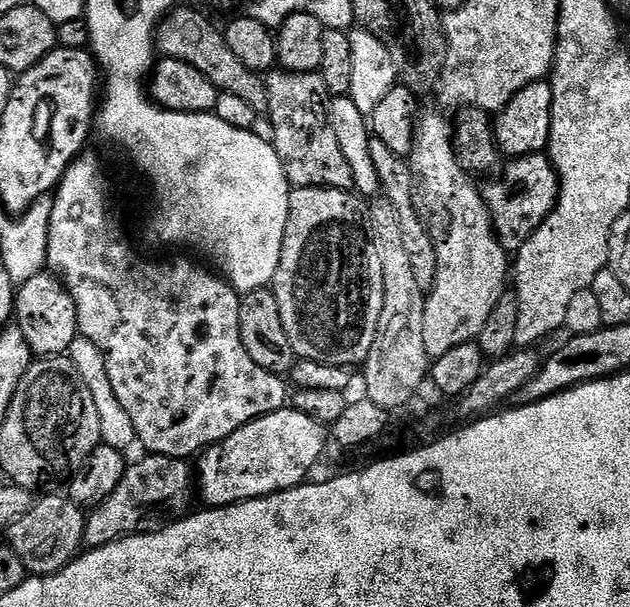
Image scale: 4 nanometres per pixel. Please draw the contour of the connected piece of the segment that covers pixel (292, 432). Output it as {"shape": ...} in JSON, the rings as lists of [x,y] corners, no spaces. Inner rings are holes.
{"shape":[[[284,406],[281,410],[259,416],[253,422],[233,430],[229,438],[219,444],[213,444],[198,457],[197,488],[199,496],[207,508],[228,508],[230,504],[240,504],[246,500],[256,500],[262,496],[271,496],[274,492],[284,492],[290,488],[298,488],[308,479],[307,476],[315,468],[315,463],[323,456],[329,445],[329,432],[322,424],[318,424],[309,414],[301,414],[301,410]]]}

